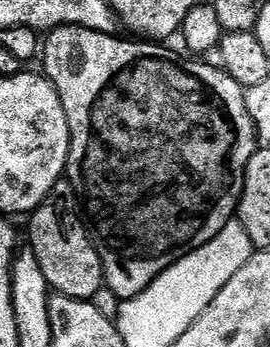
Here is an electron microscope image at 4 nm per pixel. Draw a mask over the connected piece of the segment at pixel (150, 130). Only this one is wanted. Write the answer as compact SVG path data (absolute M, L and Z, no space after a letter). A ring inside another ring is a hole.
M60 26L48 31L43 42L43 58L45 54L43 73L55 88L55 92L59 92L63 112L67 112L69 129L67 178L72 182L73 189L77 191L80 205L95 231L97 251L105 273L105 286L117 297L117 300L139 296L139 292L146 290L164 270L171 268L171 264L175 264L185 254L190 254L192 250L197 250L203 244L210 242L225 227L226 222L230 221L232 214L229 213L232 210L234 213L235 210L234 203L232 206L229 202L221 202L229 190L229 153L233 150L233 130L229 127L224 112L209 99L209 94L205 91L209 86L208 80L203 75L188 70L190 59L180 58L175 51L165 47L168 45L158 44L153 40L128 42L121 37L82 26Z

